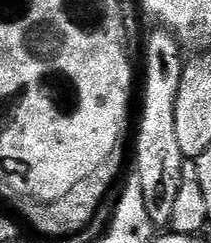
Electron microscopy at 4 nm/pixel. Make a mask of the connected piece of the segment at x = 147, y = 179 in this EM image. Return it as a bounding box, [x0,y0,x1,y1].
[135,27,187,227]

